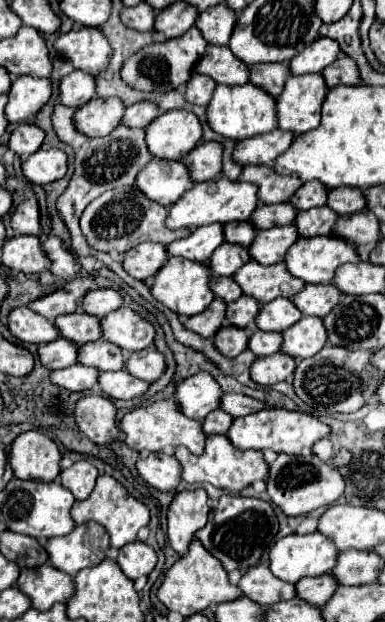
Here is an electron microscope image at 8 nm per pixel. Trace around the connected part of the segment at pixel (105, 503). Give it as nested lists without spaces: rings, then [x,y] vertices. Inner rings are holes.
[[[102,474],[102,476],[98,476],[96,486],[94,486],[92,494],[88,496],[88,500],[76,502],[72,506],[72,518],[74,518],[76,524],[84,524],[88,520],[100,522],[110,532],[110,546],[112,548],[122,548],[124,544],[134,542],[136,536],[138,536],[138,530],[144,528],[150,522],[150,510],[144,502],[130,496],[128,490],[116,478],[112,478],[108,474]]]

